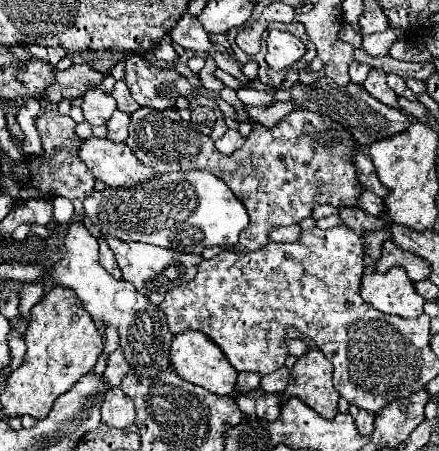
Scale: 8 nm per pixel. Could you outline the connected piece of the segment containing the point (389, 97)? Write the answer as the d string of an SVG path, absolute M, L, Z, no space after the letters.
M371 68L371 72L369 72L369 76L367 76L367 80L365 80L363 86L365 86L365 90L367 90L373 98L377 98L379 102L383 102L383 104L387 104L387 106L391 106L391 108L401 110L401 106L399 106L399 96L387 86L387 82L385 82L385 72L383 72L383 70Z

